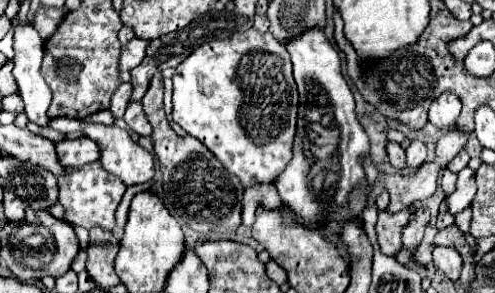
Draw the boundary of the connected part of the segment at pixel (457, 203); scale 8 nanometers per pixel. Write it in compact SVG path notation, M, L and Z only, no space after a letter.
M469 167L461 169L459 171L459 179L457 179L457 189L453 195L447 197L447 203L449 207L453 209L463 209L463 207L469 206L475 197L475 179L473 179L473 171Z

